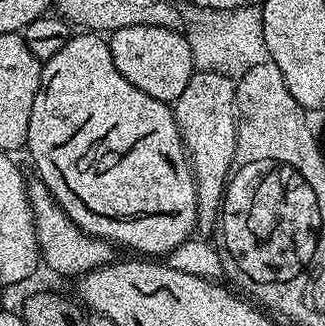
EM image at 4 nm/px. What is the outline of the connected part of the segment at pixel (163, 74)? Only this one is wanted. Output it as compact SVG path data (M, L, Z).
M125 27L110 34L109 44L117 71L133 83L133 87L153 95L153 99L173 103L185 91L191 74L196 72L189 43L182 32L165 27Z

